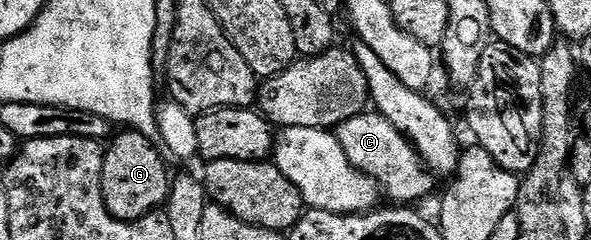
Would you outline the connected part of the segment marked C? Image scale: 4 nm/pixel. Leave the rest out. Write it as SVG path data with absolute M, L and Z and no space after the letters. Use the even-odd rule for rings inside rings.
M375 113L355 115L350 121L341 123L335 128L336 139L345 150L350 165L376 183L379 190L389 195L396 205L416 205L419 199L424 199L432 191L434 176L424 165L416 148L404 136L394 129L388 121Z

